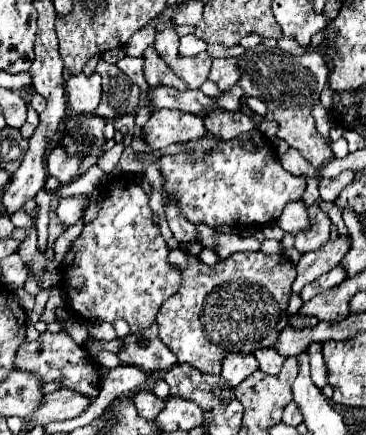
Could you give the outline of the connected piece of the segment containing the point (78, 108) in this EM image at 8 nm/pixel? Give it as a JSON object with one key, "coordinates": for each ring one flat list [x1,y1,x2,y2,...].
{"coordinates":[[70,75,66,81,66,95,68,95,68,107,74,113,92,113,100,103,100,75]]}

